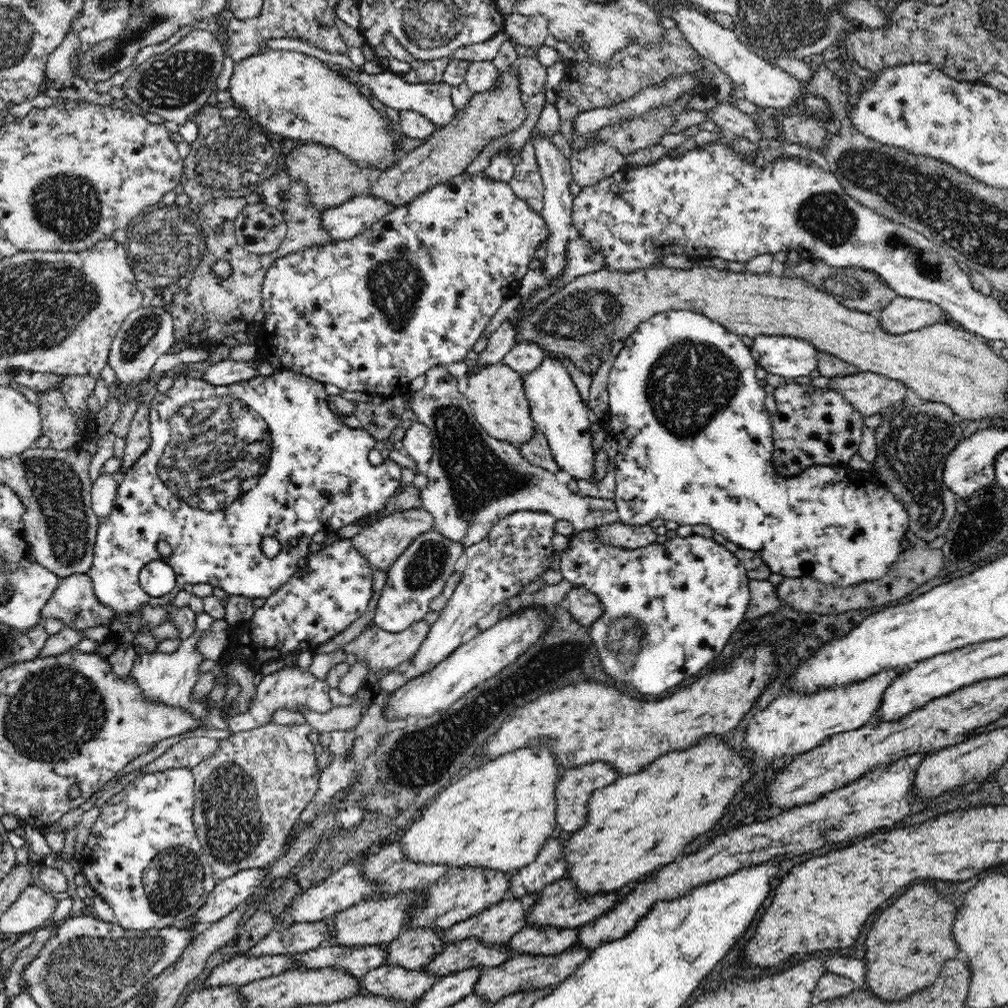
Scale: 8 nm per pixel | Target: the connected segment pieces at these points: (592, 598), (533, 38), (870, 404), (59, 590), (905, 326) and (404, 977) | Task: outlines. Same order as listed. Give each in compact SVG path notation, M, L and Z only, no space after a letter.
M573 586L564 599L568 601L570 615L581 626L590 627L603 614L598 597L582 587Z
M516 12L503 16L503 32L515 46L538 47L549 35L546 17L524 16Z
M859 371L828 379L825 388L842 394L864 417L881 413L890 404L896 406L906 396L906 385L873 372Z
M84 573L61 578L43 613L45 617L58 619L76 631L108 626L115 616L112 609L104 607L96 599L92 579Z
M897 295L880 311L878 323L890 335L904 335L944 321L942 308L928 301Z
M384 964L370 970L368 974L358 979L358 992L347 999L351 999L356 995L378 995L384 997L384 999L392 999L394 1003L412 1003L420 998L426 990L430 990L437 979L436 974L430 973L430 971L412 971Z

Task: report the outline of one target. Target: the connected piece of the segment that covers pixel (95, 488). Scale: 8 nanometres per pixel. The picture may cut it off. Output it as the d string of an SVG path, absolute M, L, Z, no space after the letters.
M100 472L93 481L91 490L91 507L100 520L111 517L115 507L115 498L119 489L118 476L108 472Z

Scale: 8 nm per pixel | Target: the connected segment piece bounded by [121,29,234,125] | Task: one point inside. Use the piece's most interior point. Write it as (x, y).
(176, 84)

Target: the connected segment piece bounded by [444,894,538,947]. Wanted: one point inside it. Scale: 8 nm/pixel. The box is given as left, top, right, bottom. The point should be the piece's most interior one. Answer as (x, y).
(496, 925)

